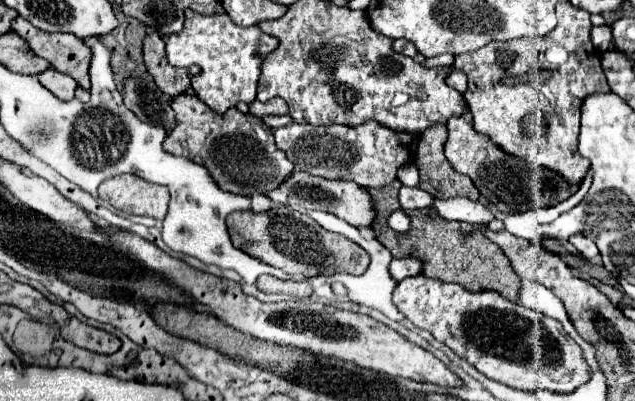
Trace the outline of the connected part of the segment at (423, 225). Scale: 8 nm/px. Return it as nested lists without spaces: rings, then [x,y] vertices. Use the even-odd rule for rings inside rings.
[[[395,180],[393,184],[377,190],[369,190],[377,208],[377,218],[373,222],[373,230],[377,234],[377,240],[389,248],[393,256],[421,256],[425,260],[425,276],[437,278],[443,282],[455,282],[463,286],[469,292],[481,292],[481,290],[497,290],[501,296],[515,300],[519,290],[515,292],[515,270],[511,268],[511,262],[505,258],[505,253],[493,244],[485,234],[471,232],[463,234],[459,222],[449,222],[437,216],[433,208],[419,208],[419,210],[407,210],[407,216],[411,218],[411,230],[405,234],[393,232],[387,226],[387,218],[391,212],[399,210],[399,188],[401,182]],[[493,268],[495,268],[495,280],[493,280]]]

